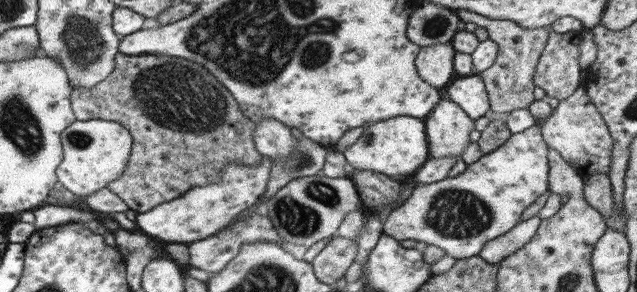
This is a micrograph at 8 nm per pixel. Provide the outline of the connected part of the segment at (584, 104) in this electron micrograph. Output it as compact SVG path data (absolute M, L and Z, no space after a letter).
M579 83L575 91L559 103L547 118L537 121L545 143L556 151L561 159L568 163L579 176L589 174L609 174L612 152L612 139L606 123L596 112L593 101L586 94L584 83Z

